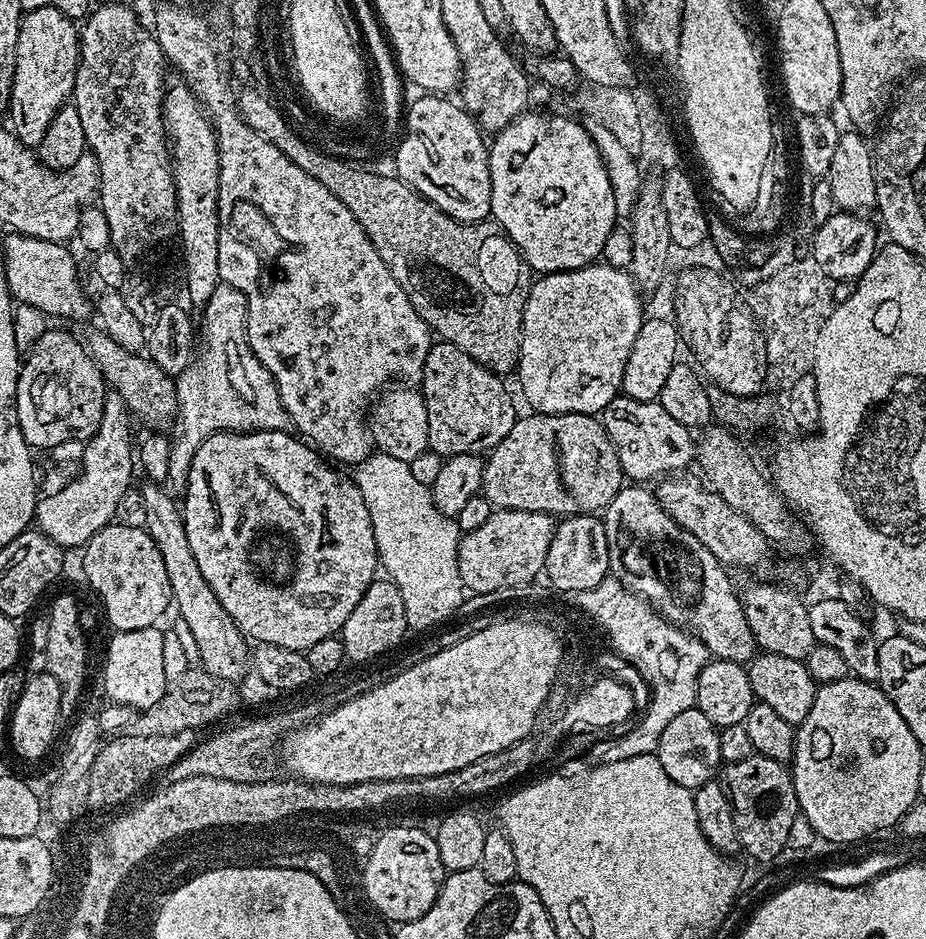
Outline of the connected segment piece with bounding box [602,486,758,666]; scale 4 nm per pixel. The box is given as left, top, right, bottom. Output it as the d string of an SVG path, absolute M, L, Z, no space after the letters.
M625 486L608 503L602 513L608 547L608 571L611 579L622 582L635 596L648 601L661 616L667 618L678 628L690 630L692 635L708 648L709 657L726 662L738 662L745 666L752 663L758 655L756 639L746 622L741 597L736 596L729 569L721 564L690 530L682 530L666 510L656 501L655 495L644 486Z

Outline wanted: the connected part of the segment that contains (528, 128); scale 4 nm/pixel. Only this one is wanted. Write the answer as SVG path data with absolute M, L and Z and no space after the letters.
M525 111L491 141L491 219L504 228L533 273L585 268L603 253L606 234L618 224L606 166L579 119L532 111Z

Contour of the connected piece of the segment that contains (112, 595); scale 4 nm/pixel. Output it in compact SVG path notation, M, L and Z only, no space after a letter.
M120 523L107 524L83 545L84 576L100 595L104 612L116 632L150 628L170 608L172 591L166 578L166 565L162 563L162 554L158 554L158 546L154 546L143 527L131 528Z

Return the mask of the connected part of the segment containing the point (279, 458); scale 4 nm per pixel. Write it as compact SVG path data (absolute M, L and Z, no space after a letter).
M291 431L213 432L210 438L206 438L206 442L202 442L202 446L198 446L198 450L194 454L194 462L188 471L186 494L182 498L186 538L190 538L190 550L194 550L194 558L198 561L198 570L202 570L202 578L206 578L206 582L210 582L210 590L214 590L214 594L218 594L218 602L222 602L226 614L230 614L230 618L234 618L234 622L240 627L240 631L244 633L245 637L251 638L253 641L262 644L273 644L274 646L286 646L295 652L304 652L310 646L314 646L314 642L322 642L322 638L330 638L337 635L343 629L346 618L350 618L350 614L354 614L354 606L358 606L358 602L362 602L362 594L366 594L366 590L371 586L373 580L377 579L378 542L374 538L374 526L370 522L370 510L366 510L366 502L362 498L362 494L358 490L356 483L349 479L349 477L347 480L346 477L339 476L331 467L335 468L317 449L313 448L311 444L305 442L303 439L297 438Z

